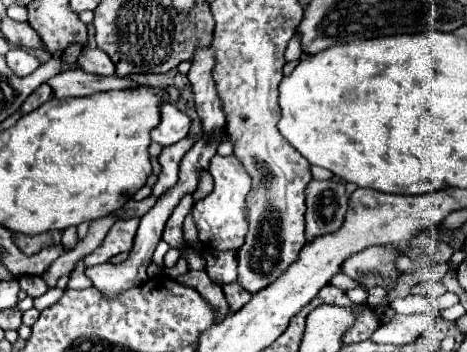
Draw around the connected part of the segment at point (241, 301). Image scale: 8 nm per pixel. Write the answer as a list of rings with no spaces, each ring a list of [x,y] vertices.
[[[228,283],[228,285],[224,285],[222,289],[224,289],[226,301],[228,301],[228,307],[230,307],[232,313],[238,311],[238,309],[242,309],[242,305],[246,305],[246,301],[250,301],[250,297],[252,297],[252,295],[250,295],[248,291],[244,291],[238,283]]]

